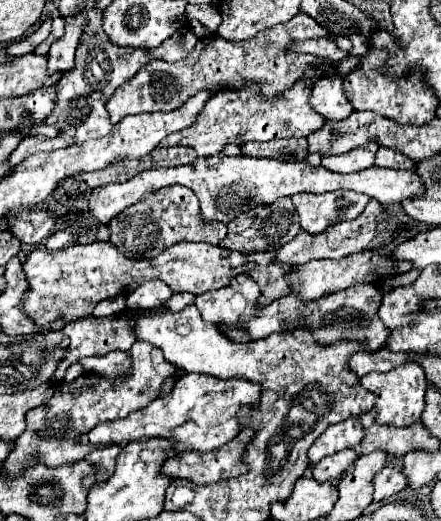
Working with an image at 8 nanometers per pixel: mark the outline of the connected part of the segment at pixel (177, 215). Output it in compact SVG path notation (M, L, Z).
M168 185L150 193L146 199L126 207L108 223L110 243L128 259L152 259L180 241L208 241L218 245L226 237L226 225L202 221L200 205L194 193L182 185Z

